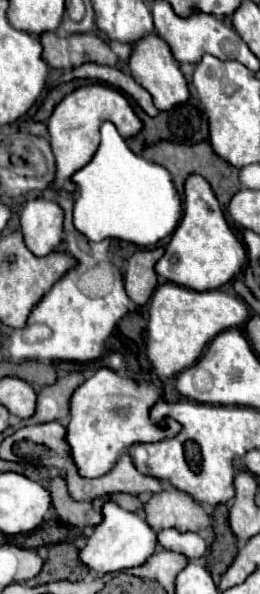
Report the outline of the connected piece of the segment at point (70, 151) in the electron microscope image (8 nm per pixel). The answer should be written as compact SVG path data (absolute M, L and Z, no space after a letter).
M107 84L81 86L81 88L73 90L71 94L67 94L55 106L51 118L47 120L49 142L51 142L51 148L53 148L53 154L55 154L55 162L57 162L55 188L67 190L71 194L77 192L77 184L71 180L71 176L77 170L81 170L85 164L89 164L89 160L97 152L97 148L99 148L99 124L105 122L105 120L111 120L113 124L117 124L117 130L125 140L133 138L143 128L143 122L133 112L129 100L117 88L107 86Z

